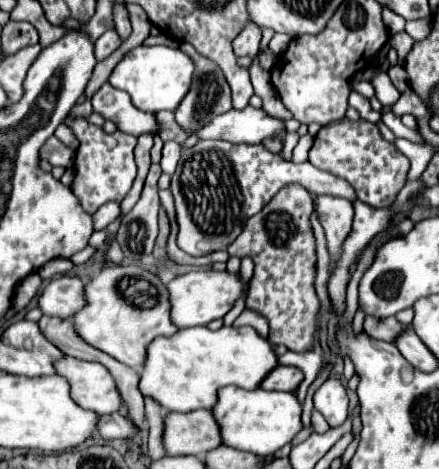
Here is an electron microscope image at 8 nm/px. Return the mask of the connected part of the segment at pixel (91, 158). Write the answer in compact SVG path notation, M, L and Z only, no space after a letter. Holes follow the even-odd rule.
M67 117L65 123L73 129L75 137L81 143L77 149L77 157L75 157L75 181L71 185L81 207L87 213L95 213L103 203L121 201L127 195L127 191L131 189L133 179L137 175L137 165L135 165L135 155L133 155L137 139L133 135L125 135L121 131L115 131L109 135L107 133L99 135L99 127L89 125L83 117L75 119L75 121ZM99 145L101 145L105 157L99 157Z

